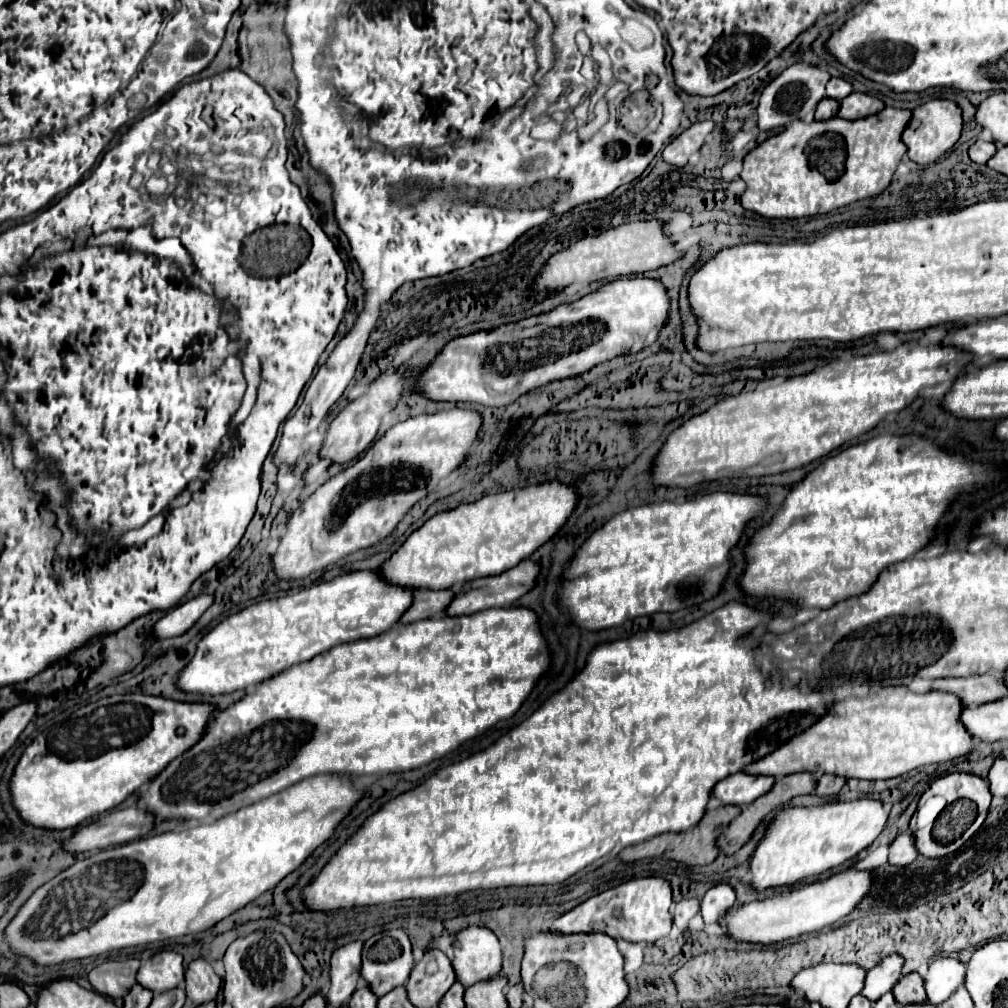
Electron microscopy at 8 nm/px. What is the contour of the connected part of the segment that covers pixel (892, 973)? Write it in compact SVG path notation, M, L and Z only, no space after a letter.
M898 954L886 956L882 962L878 962L874 968L868 970L866 986L864 986L862 994L868 996L872 1002L876 1002L882 994L890 992L892 986L900 980L902 966L904 966L902 956L898 956Z

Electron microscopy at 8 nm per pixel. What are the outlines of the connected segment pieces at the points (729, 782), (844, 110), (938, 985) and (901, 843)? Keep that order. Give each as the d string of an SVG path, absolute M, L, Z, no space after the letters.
M738 772L738 774L722 780L722 784L718 784L718 788L714 788L714 796L726 804L744 806L744 804L754 802L758 796L770 792L774 782L776 782L774 776Z
M852 92L850 96L846 96L840 102L838 116L840 118L846 118L846 120L856 120L856 118L864 118L864 116L876 114L882 108L884 108L884 102L882 100L878 100L874 96L868 96L864 92Z
M936 958L924 976L924 990L930 1004L942 1004L964 980L964 964L956 958Z
M900 834L892 840L890 844L890 854L888 854L888 862L896 864L896 866L908 866L910 862L916 860L916 852L914 852L914 842L910 834Z

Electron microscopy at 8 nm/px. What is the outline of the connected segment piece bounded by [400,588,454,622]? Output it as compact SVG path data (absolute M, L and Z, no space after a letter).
M450 588L444 590L418 590L414 596L414 608L402 616L400 622L410 622L410 620L424 620L426 616L442 616L446 614L446 608L454 600L454 592Z

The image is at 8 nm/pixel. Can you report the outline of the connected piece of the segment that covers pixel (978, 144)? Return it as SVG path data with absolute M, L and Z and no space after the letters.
M976 140L970 146L970 158L978 164L986 164L996 152L996 144L992 140Z

